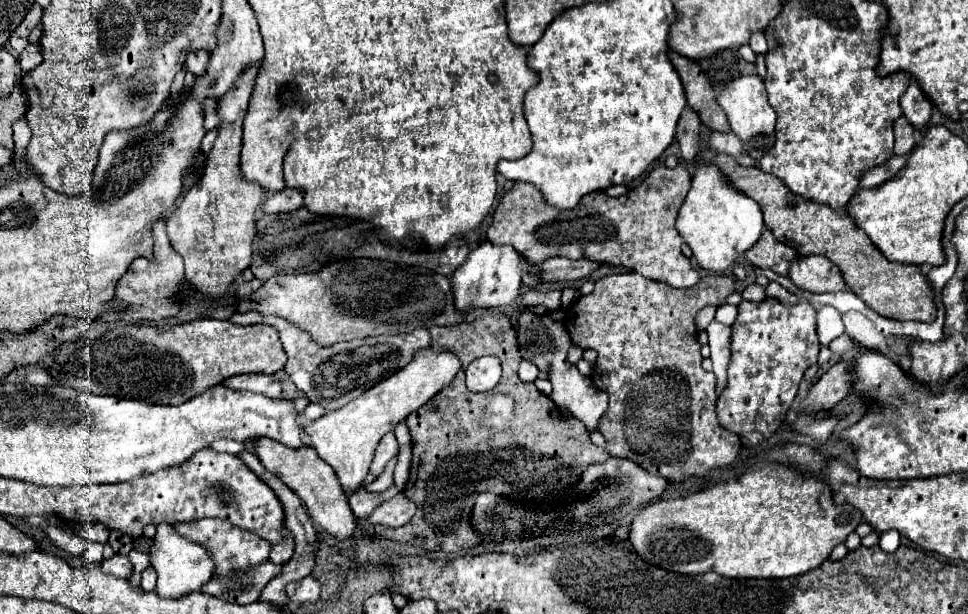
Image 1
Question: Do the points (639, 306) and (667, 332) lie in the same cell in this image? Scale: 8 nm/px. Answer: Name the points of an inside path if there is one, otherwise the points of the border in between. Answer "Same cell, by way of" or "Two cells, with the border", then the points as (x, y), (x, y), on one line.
Same cell, by way of (653, 318), (655, 324)

